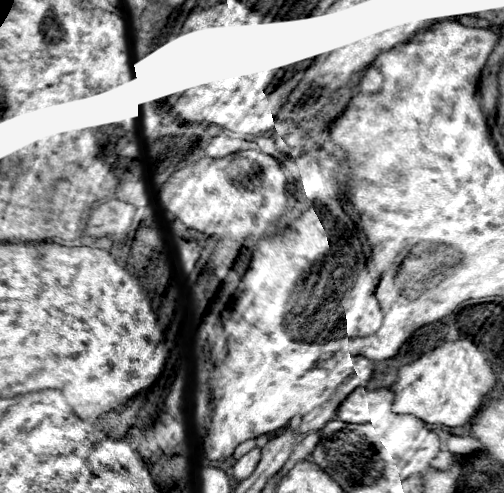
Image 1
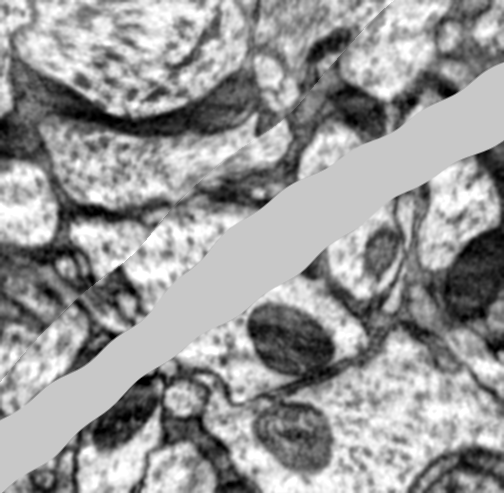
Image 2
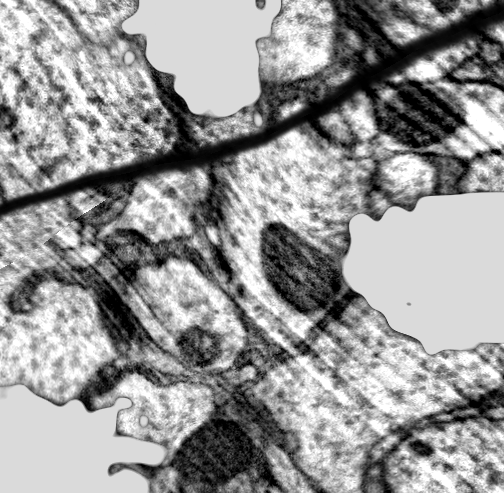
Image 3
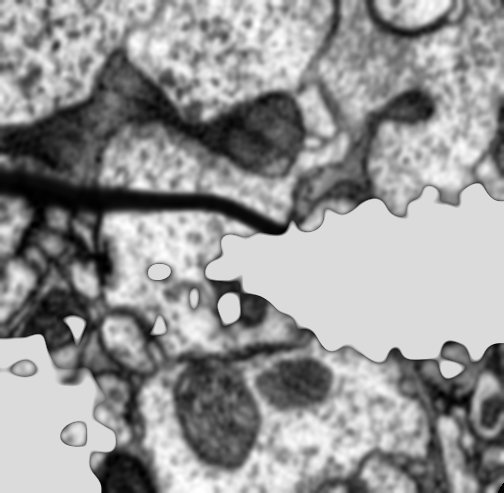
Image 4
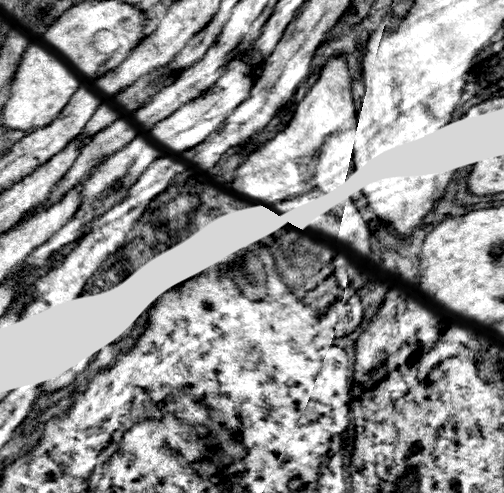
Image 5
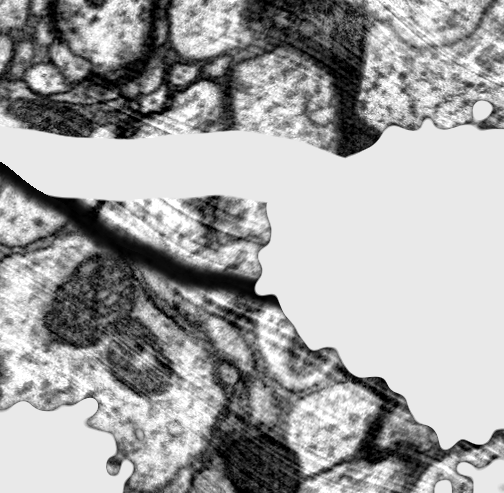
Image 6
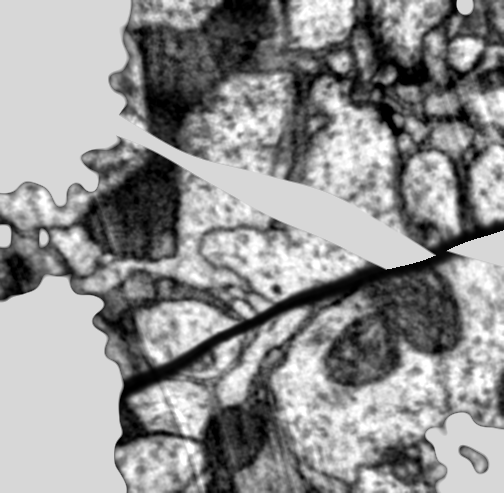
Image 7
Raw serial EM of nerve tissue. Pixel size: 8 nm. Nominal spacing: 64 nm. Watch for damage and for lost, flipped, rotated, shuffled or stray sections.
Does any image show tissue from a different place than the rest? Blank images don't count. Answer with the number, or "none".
5

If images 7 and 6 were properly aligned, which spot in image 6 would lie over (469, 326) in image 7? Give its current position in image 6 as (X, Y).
(42, 317)

